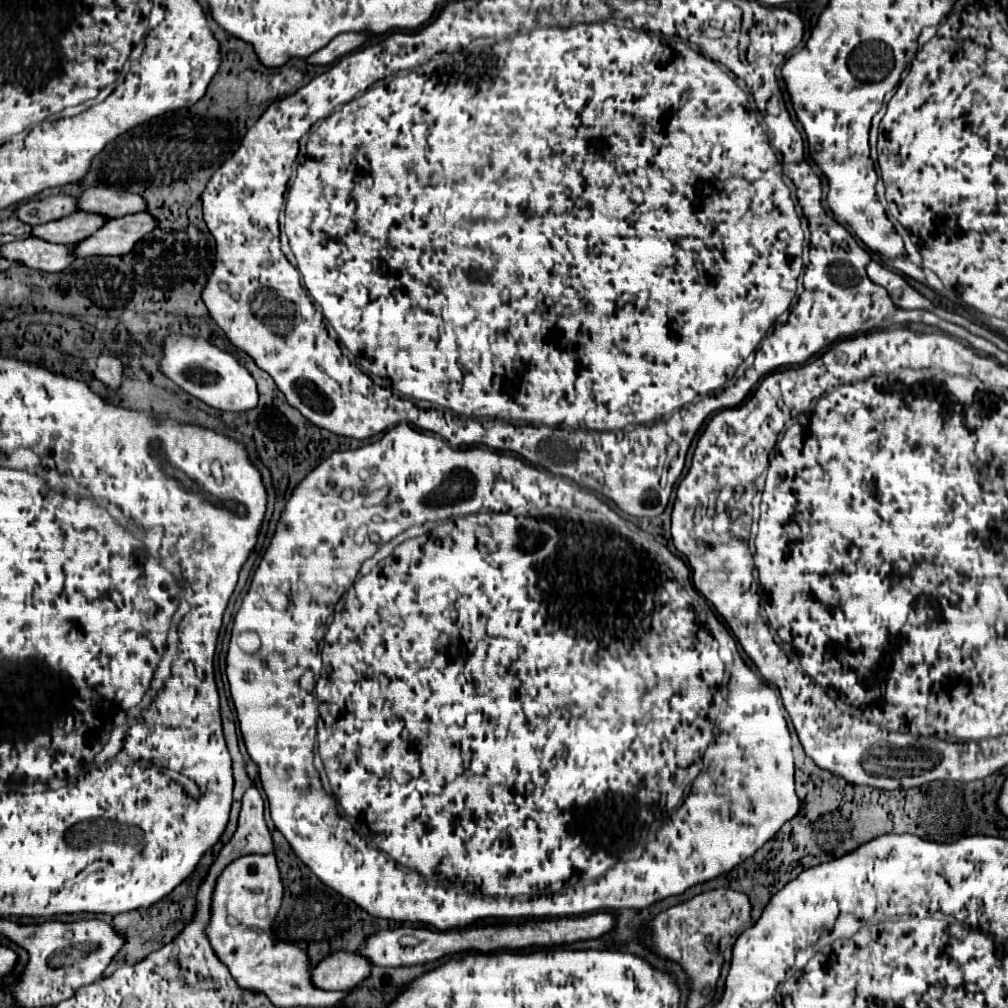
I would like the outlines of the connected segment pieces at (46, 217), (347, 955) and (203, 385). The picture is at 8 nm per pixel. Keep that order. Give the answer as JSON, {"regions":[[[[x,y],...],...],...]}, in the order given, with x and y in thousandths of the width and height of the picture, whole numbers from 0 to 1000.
{"regions":[[[[49,194],[43,198],[31,198],[27,202],[21,202],[17,206],[17,216],[21,216],[23,220],[37,224],[37,222],[45,222],[51,218],[59,218],[64,216],[72,210],[76,210],[76,196],[74,194]]],[[[330,944],[311,960],[311,976],[318,982],[350,982],[368,966],[368,954],[354,944]]],[[[176,331],[168,333],[164,337],[164,351],[158,361],[164,373],[168,373],[176,383],[180,383],[189,393],[201,397],[209,405],[245,409],[251,407],[257,399],[255,381],[245,365],[239,363],[227,349],[217,347],[201,335],[182,335]]]]}

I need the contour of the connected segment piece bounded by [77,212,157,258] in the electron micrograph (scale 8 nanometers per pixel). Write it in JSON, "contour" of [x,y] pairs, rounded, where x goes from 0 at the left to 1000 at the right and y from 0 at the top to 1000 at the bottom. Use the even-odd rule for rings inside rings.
{"contour":[[[148,210],[122,216],[110,216],[100,228],[76,242],[76,254],[124,254],[134,242],[156,226],[156,218]]]}

